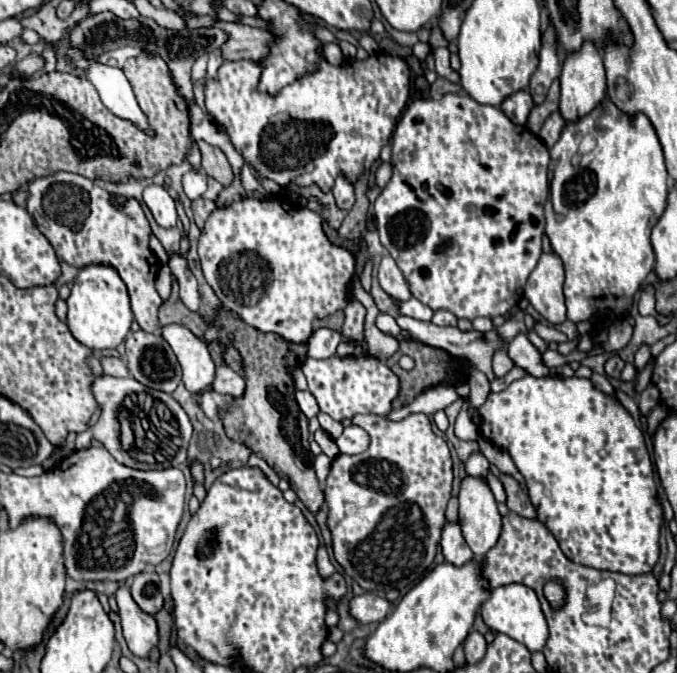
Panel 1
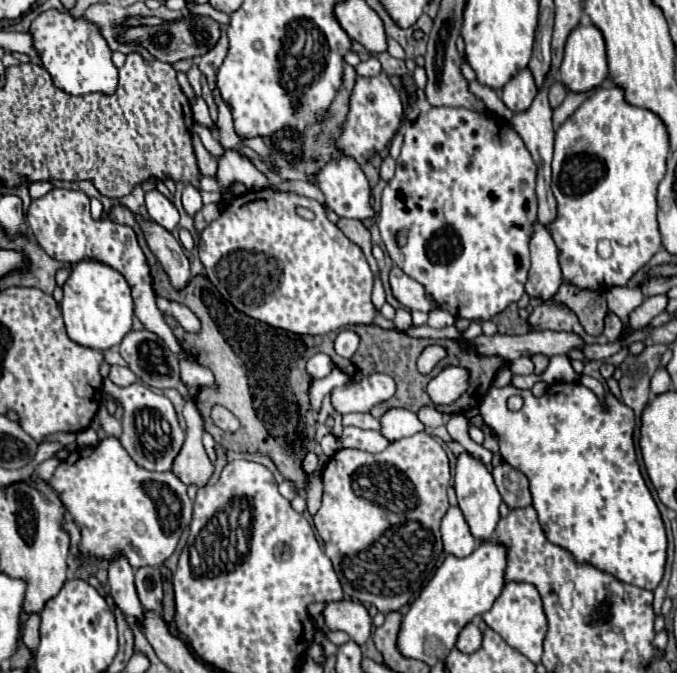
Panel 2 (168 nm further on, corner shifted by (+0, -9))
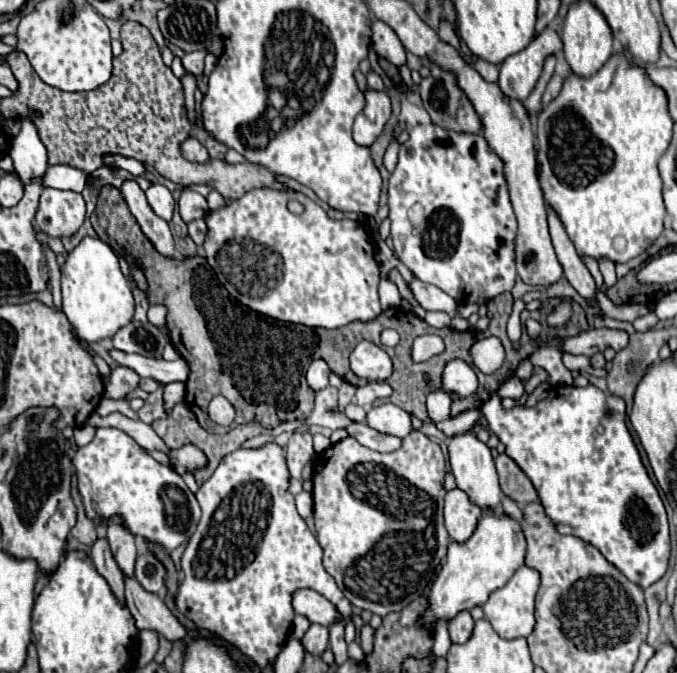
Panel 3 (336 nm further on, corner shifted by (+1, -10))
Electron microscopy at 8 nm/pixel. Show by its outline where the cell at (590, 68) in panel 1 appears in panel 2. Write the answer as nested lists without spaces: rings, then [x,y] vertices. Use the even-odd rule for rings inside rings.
[[[578,24],[566,40],[560,82],[572,92],[582,92],[602,84],[606,74],[608,62],[602,32],[594,24]]]

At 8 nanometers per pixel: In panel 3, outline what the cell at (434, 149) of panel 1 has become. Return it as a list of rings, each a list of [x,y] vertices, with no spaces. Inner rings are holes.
[[[416,84],[401,102],[399,121],[405,122],[409,139],[399,149],[399,163],[391,173],[387,187],[391,239],[397,257],[417,279],[439,287],[457,299],[459,305],[483,305],[497,295],[511,291],[519,277],[515,267],[517,219],[509,199],[505,163],[501,163],[499,155],[493,155],[493,149],[485,143],[483,135],[437,127],[423,107]]]

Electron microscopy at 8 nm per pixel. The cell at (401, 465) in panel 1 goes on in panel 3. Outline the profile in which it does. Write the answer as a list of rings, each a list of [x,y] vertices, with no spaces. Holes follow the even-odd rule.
[[[411,431],[393,453],[371,451],[353,437],[347,437],[317,457],[313,473],[317,541],[325,551],[323,565],[327,573],[337,581],[351,605],[385,617],[391,611],[401,611],[429,591],[449,547],[449,535],[443,525],[445,473],[441,447],[421,431]]]

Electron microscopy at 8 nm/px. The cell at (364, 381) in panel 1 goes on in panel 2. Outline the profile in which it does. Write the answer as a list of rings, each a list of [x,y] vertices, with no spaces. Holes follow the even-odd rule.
[[[370,374],[360,382],[332,390],[332,404],[340,414],[370,412],[372,406],[392,398],[396,384],[388,374]]]

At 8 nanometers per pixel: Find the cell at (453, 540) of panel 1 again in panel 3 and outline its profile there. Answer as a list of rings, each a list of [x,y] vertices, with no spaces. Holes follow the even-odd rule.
[[[453,489],[445,497],[445,527],[455,543],[465,543],[481,519],[481,509],[475,507],[461,489]]]

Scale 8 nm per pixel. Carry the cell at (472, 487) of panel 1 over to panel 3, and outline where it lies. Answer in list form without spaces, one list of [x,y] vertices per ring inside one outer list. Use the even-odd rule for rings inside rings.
[[[473,431],[465,435],[457,435],[449,443],[449,461],[451,461],[451,473],[455,475],[457,487],[463,489],[469,495],[471,503],[477,503],[477,507],[485,509],[495,509],[501,503],[501,489],[499,489],[499,479],[495,471],[495,463],[491,459],[491,451],[485,443],[481,443]]]

